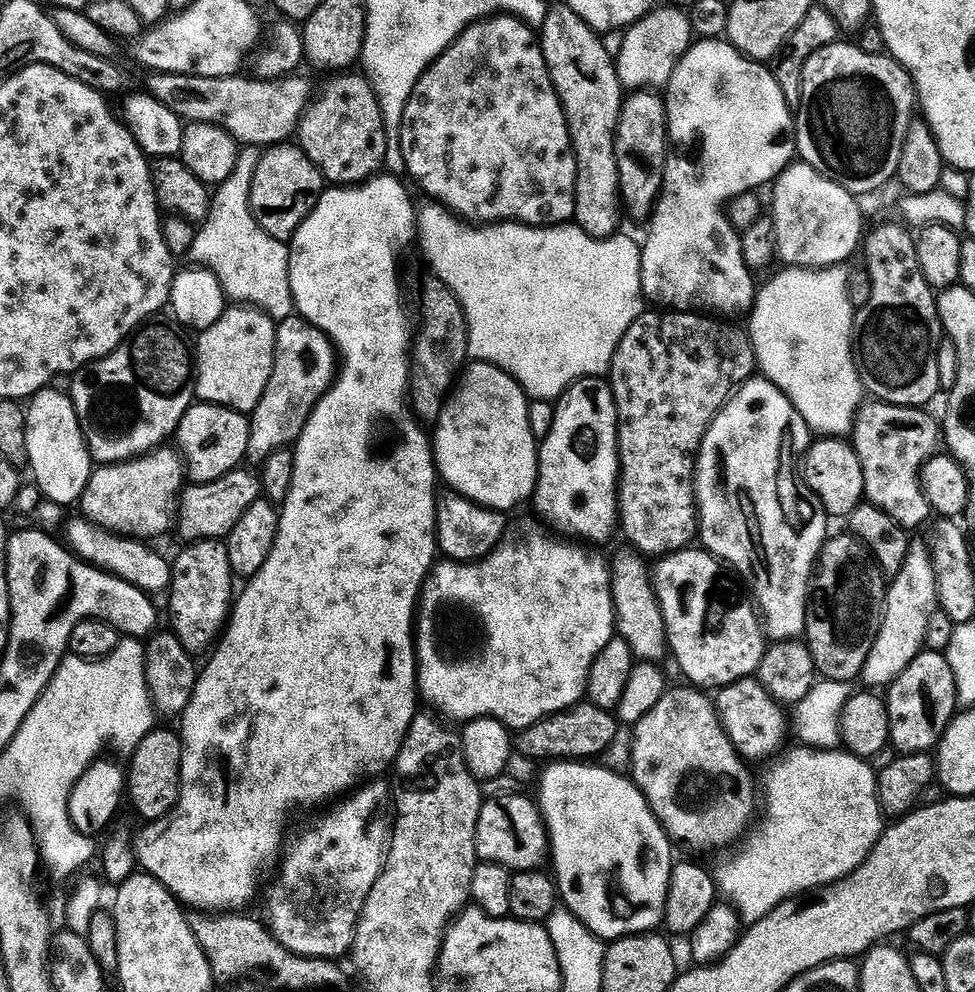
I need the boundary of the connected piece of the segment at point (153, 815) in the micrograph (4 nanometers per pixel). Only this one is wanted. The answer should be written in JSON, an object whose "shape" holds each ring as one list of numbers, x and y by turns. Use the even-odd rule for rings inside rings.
{"shape":[[151,729,137,741,126,776,128,796,132,798,135,810,148,822,165,819,176,806,180,790,181,739,173,729]]}

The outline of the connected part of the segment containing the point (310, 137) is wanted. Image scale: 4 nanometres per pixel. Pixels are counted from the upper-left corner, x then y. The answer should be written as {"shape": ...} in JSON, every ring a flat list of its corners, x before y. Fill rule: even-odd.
{"shape":[[336,74,331,77,333,80,326,81,318,96,313,95,309,99,294,129,295,139,300,139,299,151,312,161,313,167,332,186,352,186,357,183,356,172,368,164,367,143,377,139,376,131,382,128,369,81,363,75,348,75],[349,130,356,139,343,139]]}

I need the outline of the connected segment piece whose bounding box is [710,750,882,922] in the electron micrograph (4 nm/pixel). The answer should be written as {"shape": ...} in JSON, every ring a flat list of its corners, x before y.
{"shape":[[806,750,810,752,796,752,793,756,785,758,781,764,776,765,772,770,772,808,768,808,764,812,764,821,761,822,760,828,756,828,749,834,748,840,744,840,740,844,740,849,729,858,725,864,720,864,716,869,711,869,713,882,716,884,716,891,721,897,728,901,735,910,735,913,746,922,751,922,764,916,770,909,776,907,781,902,791,901,791,896,796,896,799,892,808,892,811,888,815,890,823,889,829,884,835,884,841,880,847,872,853,872,857,866,864,860,864,855,872,849,872,844,876,841,876,837,882,831,882,823,880,824,881,809,878,807,876,798,876,782,874,772,867,768,863,759,857,758,855,755,849,754,842,750]]}

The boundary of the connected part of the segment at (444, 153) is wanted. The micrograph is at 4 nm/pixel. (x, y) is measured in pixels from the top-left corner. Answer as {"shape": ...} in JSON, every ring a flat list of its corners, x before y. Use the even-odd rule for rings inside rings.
{"shape":[[497,14,465,29,420,77,410,116,411,112,404,168,431,203,478,226,501,222,560,226,573,219,576,157,565,112,544,64,541,45,520,21]]}

